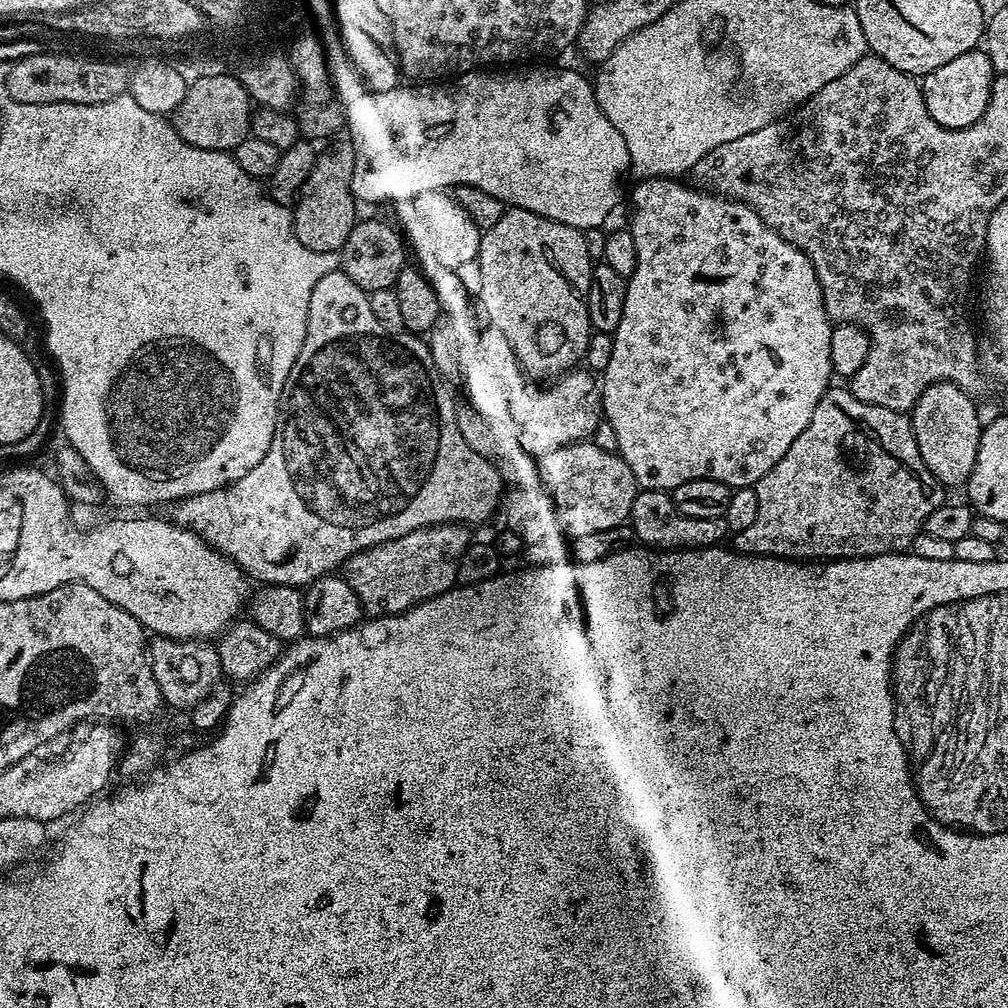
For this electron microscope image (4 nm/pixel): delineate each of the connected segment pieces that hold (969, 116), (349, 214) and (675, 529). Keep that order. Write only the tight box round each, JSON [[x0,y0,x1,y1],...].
[[919,50,994,128],[292,152,356,253],[630,488,730,550]]

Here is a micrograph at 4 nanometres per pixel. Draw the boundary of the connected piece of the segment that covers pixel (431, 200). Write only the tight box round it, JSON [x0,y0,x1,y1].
[404,191,482,270]

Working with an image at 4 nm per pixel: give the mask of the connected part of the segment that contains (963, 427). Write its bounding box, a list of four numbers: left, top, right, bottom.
[910,380,981,489]

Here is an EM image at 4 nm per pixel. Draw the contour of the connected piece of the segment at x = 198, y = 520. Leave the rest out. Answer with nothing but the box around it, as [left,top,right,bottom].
[167,270,497,589]

